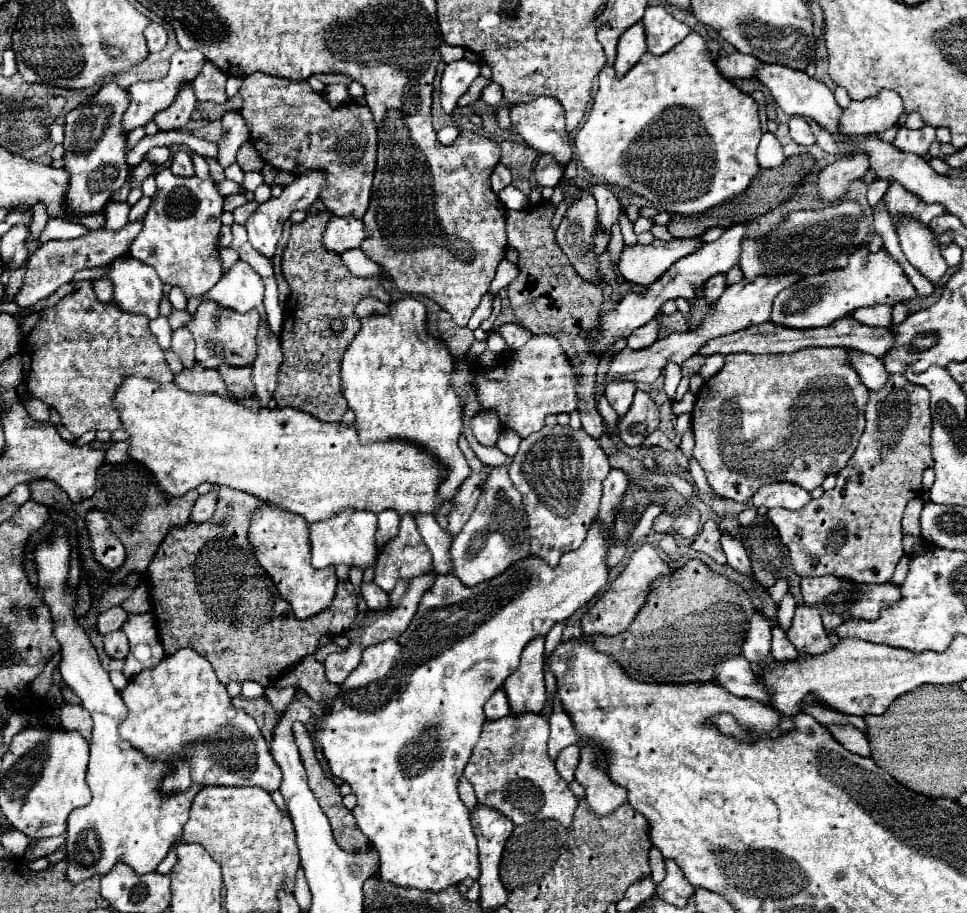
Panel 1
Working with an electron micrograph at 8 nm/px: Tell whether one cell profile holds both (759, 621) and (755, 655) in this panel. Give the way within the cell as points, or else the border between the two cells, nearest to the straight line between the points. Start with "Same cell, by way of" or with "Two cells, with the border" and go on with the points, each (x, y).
Same cell, by way of (751, 654)

